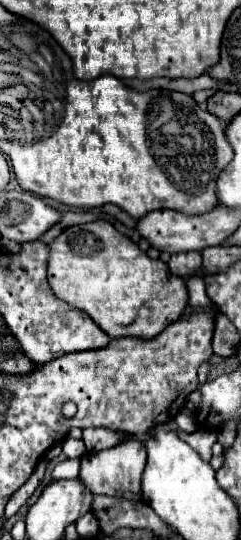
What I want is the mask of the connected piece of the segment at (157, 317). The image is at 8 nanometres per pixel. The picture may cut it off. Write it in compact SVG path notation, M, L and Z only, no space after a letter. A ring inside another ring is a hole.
M103 220L61 230L49 244L47 280L59 300L83 310L111 338L153 338L179 320L187 306L183 278L171 274L165 262L149 258L135 242Z

